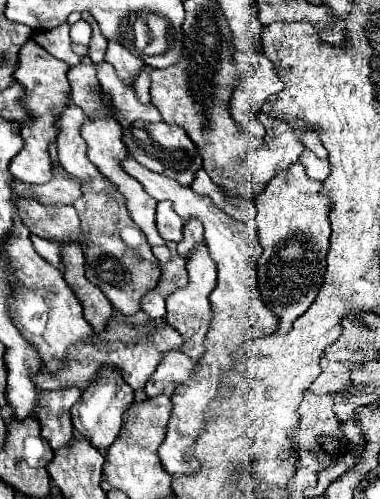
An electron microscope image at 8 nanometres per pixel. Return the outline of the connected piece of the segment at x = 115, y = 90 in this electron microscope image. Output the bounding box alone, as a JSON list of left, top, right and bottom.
[96,62,162,122]

